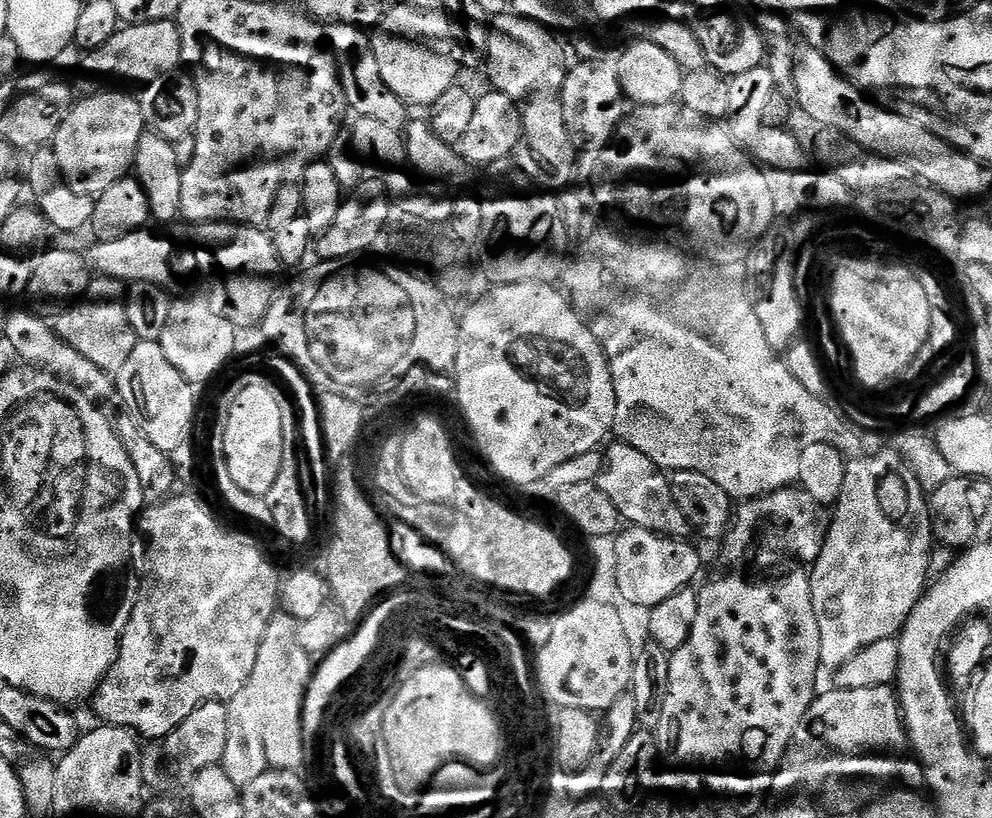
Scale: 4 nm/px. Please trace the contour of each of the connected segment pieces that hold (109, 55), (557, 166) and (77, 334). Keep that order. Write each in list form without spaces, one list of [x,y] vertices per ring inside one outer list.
[[[175,19],[129,23],[116,31],[106,46],[91,49],[83,57],[82,68],[92,76],[129,80],[132,84],[143,86],[162,74],[177,71],[181,67],[181,50],[180,27],[176,25]]]
[[[552,94],[533,96],[523,105],[522,138],[514,153],[514,163],[519,171],[525,172],[533,184],[544,190],[564,190],[576,176],[578,149],[572,145],[566,130],[566,118],[562,114],[559,99]]]
[[[100,276],[89,283],[86,298],[65,307],[61,311],[65,312],[54,320],[56,333],[67,344],[74,346],[74,350],[78,350],[78,354],[90,358],[90,362],[95,362],[101,370],[113,374],[120,372],[122,366],[126,366],[126,362],[130,359],[130,354],[138,342],[134,330],[130,326],[130,318],[126,318],[125,296],[125,281]]]

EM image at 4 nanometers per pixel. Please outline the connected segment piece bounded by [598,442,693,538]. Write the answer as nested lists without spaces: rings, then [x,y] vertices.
[[[612,442],[607,445],[604,457],[604,471],[598,481],[602,494],[614,502],[621,521],[634,528],[645,528],[657,532],[659,536],[688,538],[693,535],[692,528],[686,522],[686,514],[678,510],[674,494],[668,485],[669,477],[646,454],[634,450],[634,446]]]

